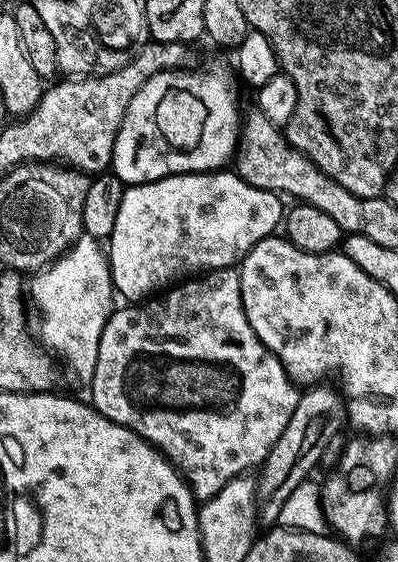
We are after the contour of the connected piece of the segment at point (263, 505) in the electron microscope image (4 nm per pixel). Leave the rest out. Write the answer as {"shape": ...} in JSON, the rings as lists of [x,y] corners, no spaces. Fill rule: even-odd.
{"shape":[[[313,385],[298,394],[295,413],[291,413],[291,421],[287,421],[287,429],[283,429],[283,433],[279,433],[279,441],[275,441],[275,445],[270,449],[269,455],[259,468],[261,476],[256,476],[255,494],[257,497],[257,521],[262,528],[272,528],[280,520],[283,504],[287,501],[287,497],[291,497],[291,493],[295,493],[295,489],[299,489],[299,485],[312,476],[309,474],[312,473],[313,466],[324,457],[325,450],[328,449],[329,442],[336,437],[341,423],[343,427],[346,413],[342,396],[334,388],[333,392],[331,388],[321,386],[325,385]]]}

